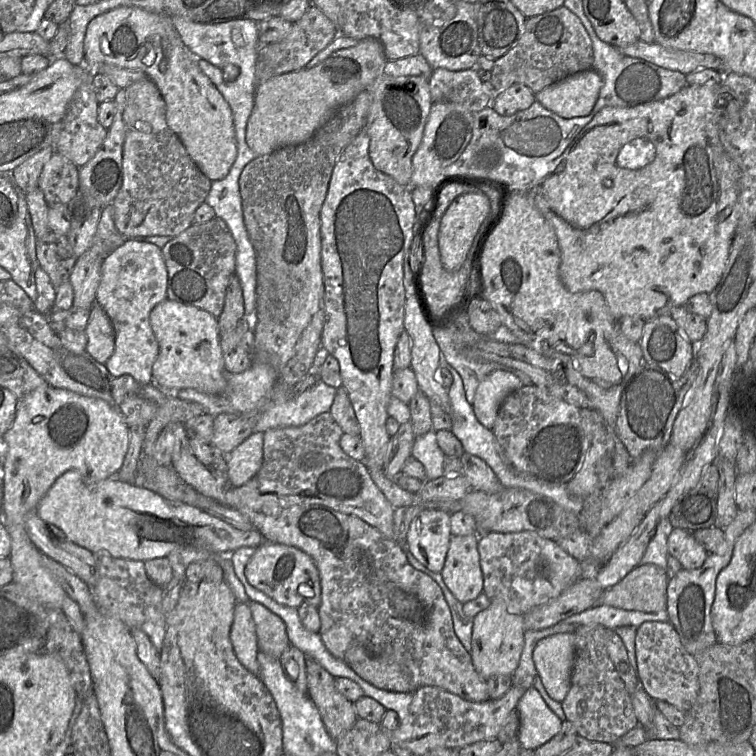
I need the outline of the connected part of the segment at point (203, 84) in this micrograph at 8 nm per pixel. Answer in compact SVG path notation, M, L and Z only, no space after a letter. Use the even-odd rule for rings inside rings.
M119 7L112 9L104 14L101 14L94 19L92 19L89 24L87 25L85 37L84 37L84 61L83 65L90 69L93 74L97 72L93 71L91 67L98 66L98 65L112 65L119 68L130 68L130 69L139 69L146 73L148 78L150 78L155 85L158 87L159 91L161 92L165 103L166 103L166 122L169 128L179 137L181 142L183 143L187 153L191 157L191 159L195 162L201 172L209 178L212 182L221 180L225 178L237 155L237 143L236 143L236 136L235 136L235 128L234 128L234 120L233 120L233 113L232 110L225 100L225 98L221 95L219 90L215 87L215 85L211 82L211 80L202 72L199 64L198 59L199 57L194 54L182 41L179 33L172 26L172 17L167 15L166 13L156 13L152 11L143 10L137 7Z

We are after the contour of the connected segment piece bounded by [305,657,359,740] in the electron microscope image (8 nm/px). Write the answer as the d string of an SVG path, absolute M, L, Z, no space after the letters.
M306 657L307 695L316 705L334 740L349 730L359 718L354 703L338 689L333 677L316 660Z

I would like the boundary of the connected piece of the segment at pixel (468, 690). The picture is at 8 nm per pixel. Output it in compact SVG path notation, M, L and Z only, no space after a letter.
M170 424L168 426L168 430L174 434L173 437L170 437L172 467L184 482L194 487L198 492L202 493L207 498L212 499L222 505L236 509L238 512L240 512L244 517L246 517L250 521L250 523L264 537L265 540L296 547L302 550L303 552L305 552L313 559L315 566L319 572L320 585L321 585L321 601L319 606L317 607L319 619L320 619L320 625L321 625L318 634L320 635L321 640L325 645L325 647L327 648L327 650L334 657L343 660L343 657L347 649L353 643L359 643L365 647L369 647L371 652L374 652L374 654L380 660L384 661L381 662L381 664L377 662L367 663L366 665L364 665L365 670L362 672L362 675L360 675L363 679L365 679L366 681L368 681L377 688L392 692L415 693L420 687L435 686L472 702L484 702L490 699L488 694L486 679L483 679L480 676L480 674L476 671L470 654L465 650L465 648L463 647L463 645L461 644L460 640L458 639L458 637L454 632L452 615L449 606L444 598L443 592L441 591L437 583L434 580L432 580L428 575L416 570L414 567L412 567L409 564L404 550L397 541L386 538L377 529L373 528L372 526L368 525L367 523L365 523L364 521L360 520L355 516L347 515L322 506L305 507L305 506L295 505L286 509L282 509L278 512L266 513L266 512L250 509L246 506L232 506L230 504L227 504L225 502L225 493L231 490L233 486L231 486L230 488L222 486L215 479L215 477L200 462L197 461L197 459L195 458L195 456L193 455L190 449L189 437L186 432L184 424L175 424L175 425Z

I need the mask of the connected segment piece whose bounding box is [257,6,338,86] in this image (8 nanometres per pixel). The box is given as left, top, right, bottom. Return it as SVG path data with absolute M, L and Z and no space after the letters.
M311 6L296 22L287 37L277 43L264 45L257 59L257 86L281 74L306 68L320 51L326 48L338 35L336 25L317 7Z

